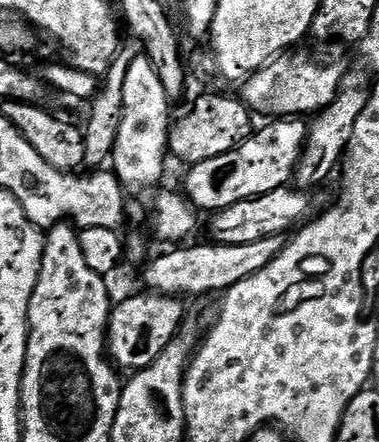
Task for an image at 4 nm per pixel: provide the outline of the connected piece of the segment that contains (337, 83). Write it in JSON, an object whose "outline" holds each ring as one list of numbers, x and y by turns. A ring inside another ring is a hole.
{"outline":[[301,49,282,53,240,84,239,98,250,112,269,117,309,117,321,111,341,90,342,68,324,67]]}

